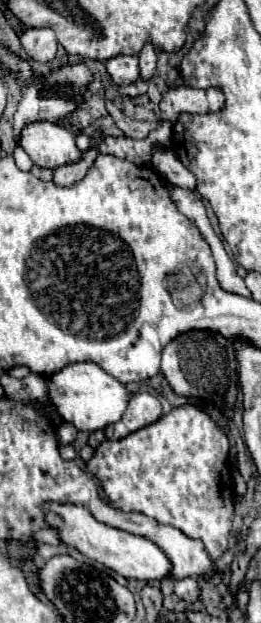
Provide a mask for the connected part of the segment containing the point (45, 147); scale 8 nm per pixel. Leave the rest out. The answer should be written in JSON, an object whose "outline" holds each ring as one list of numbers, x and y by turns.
{"outline":[[55,123,27,125,21,133,21,147,35,165,47,169,77,163,83,155,77,149,75,135]]}

